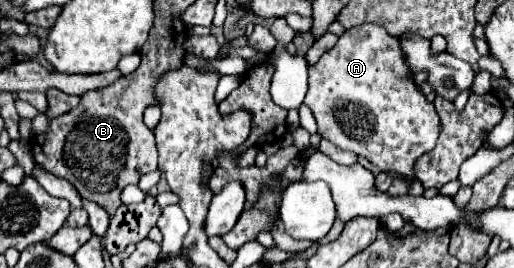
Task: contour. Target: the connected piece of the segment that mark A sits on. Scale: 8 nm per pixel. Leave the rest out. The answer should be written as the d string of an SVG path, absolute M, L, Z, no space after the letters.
M361 24L351 30L345 30L339 42L311 66L309 92L305 104L311 108L319 134L343 150L351 150L357 156L367 158L373 166L383 172L397 172L387 193L390 196L402 196L409 192L409 186L415 178L415 162L421 154L435 148L441 124L433 104L421 94L413 80L413 72L403 66L403 54L399 40L387 34L379 24Z

